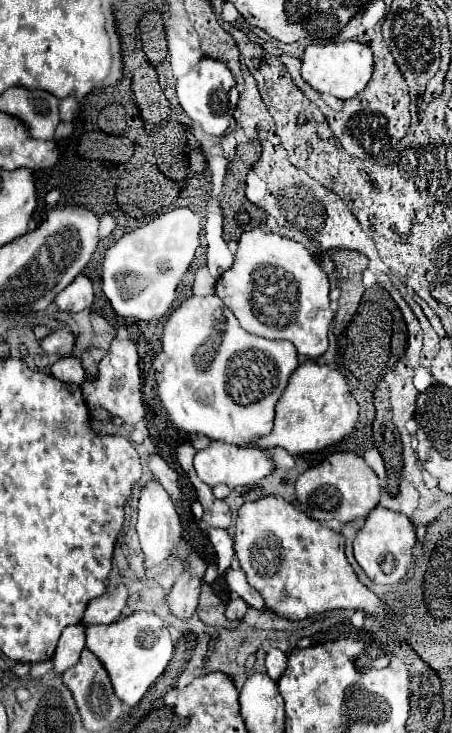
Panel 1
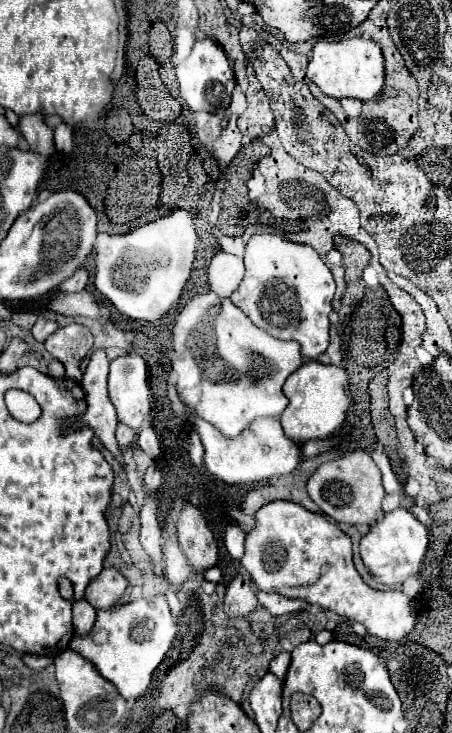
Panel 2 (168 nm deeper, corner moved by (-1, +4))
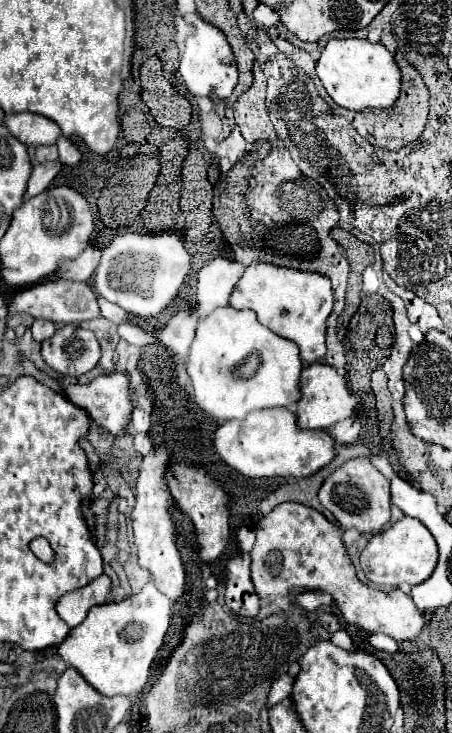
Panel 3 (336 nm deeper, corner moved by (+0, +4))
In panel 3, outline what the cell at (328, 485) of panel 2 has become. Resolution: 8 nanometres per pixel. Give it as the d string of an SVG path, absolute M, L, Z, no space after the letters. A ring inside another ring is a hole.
M353 458L341 464L319 488L319 502L337 518L343 528L355 528L363 534L377 534L391 518L389 480L369 462L369 458ZM381 496L381 498L365 498Z

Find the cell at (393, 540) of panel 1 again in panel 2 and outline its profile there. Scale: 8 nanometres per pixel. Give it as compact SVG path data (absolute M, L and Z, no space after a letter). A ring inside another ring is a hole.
M398 508L394 512L384 514L380 522L376 522L370 532L360 540L360 556L366 552L364 566L380 584L396 584L400 586L406 578L420 572L422 560L428 550L428 530L422 522L418 522L408 510Z

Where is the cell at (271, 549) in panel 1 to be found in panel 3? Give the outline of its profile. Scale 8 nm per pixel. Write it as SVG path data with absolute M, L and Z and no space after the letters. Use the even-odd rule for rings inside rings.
M283 502L261 518L255 534L257 542L249 552L251 580L261 598L299 596L301 592L321 590L333 596L341 616L349 624L355 624L369 634L381 632L395 640L413 640L421 634L423 614L413 606L411 596L401 590L383 592L361 584L341 540L341 530L321 512L297 502Z

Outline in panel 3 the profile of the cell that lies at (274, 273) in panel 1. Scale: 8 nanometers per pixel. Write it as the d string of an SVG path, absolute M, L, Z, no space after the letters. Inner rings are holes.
M253 262L243 272L243 280L235 286L231 294L233 308L249 308L257 314L259 322L271 332L293 340L301 350L301 360L305 364L323 360L325 348L325 320L333 308L333 290L331 280L319 272L299 272L293 268L279 268L267 262Z

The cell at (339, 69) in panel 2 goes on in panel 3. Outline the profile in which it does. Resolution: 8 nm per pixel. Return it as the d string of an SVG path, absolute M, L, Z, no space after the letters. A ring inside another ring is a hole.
M349 38L349 40L329 40L327 46L321 52L321 58L317 60L315 72L325 86L327 94L333 98L335 104L347 110L363 110L363 108L389 108L399 98L399 86L401 86L401 74L399 66L393 58L393 54L381 44L371 44L369 40Z

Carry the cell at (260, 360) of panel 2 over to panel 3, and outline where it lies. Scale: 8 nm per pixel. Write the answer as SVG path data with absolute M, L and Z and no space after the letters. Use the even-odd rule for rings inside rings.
M231 306L217 308L197 324L195 340L187 362L187 374L193 382L193 400L209 416L217 420L243 420L251 410L291 406L299 400L299 372L303 364L299 358L299 346L287 338L277 336L263 324L259 324L255 312L235 310Z

